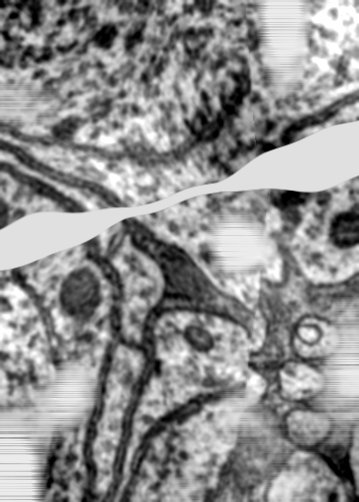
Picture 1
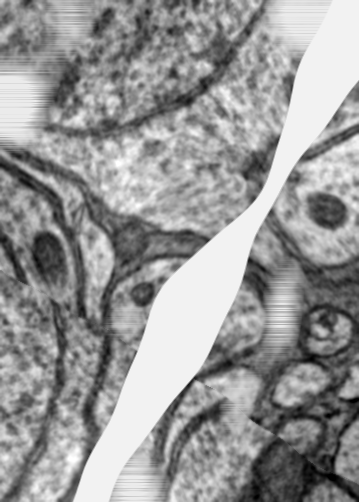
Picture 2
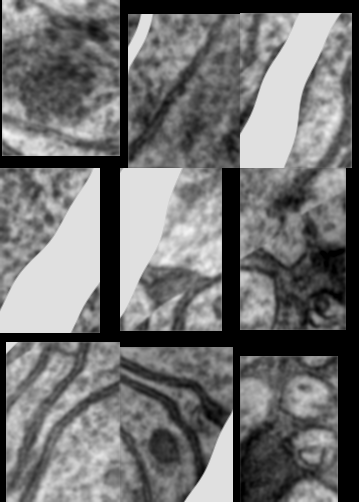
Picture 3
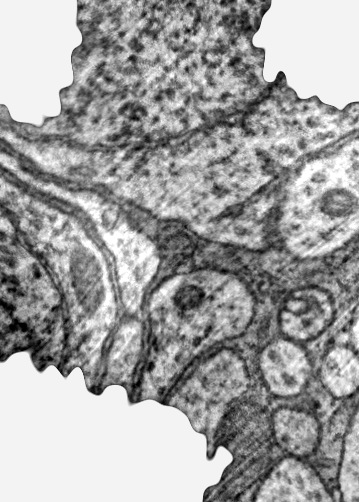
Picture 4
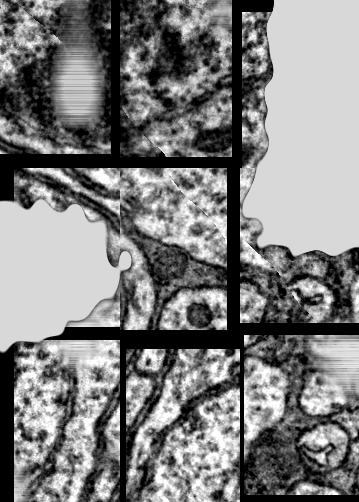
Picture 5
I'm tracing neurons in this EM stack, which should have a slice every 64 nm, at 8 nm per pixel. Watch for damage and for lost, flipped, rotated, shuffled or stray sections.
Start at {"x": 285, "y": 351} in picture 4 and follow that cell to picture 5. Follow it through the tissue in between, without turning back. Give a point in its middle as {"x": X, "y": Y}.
{"x": 323, "y": 395}

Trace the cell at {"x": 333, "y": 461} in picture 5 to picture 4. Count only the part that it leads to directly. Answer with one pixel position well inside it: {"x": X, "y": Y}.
{"x": 297, "y": 433}

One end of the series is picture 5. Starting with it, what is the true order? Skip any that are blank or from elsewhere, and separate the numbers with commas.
5, 3, 2, 1, 4

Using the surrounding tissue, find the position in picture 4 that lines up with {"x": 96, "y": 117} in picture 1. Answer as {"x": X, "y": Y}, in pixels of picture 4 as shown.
{"x": 102, "y": 108}

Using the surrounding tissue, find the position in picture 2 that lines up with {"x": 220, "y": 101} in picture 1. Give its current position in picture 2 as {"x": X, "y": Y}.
{"x": 200, "y": 80}

